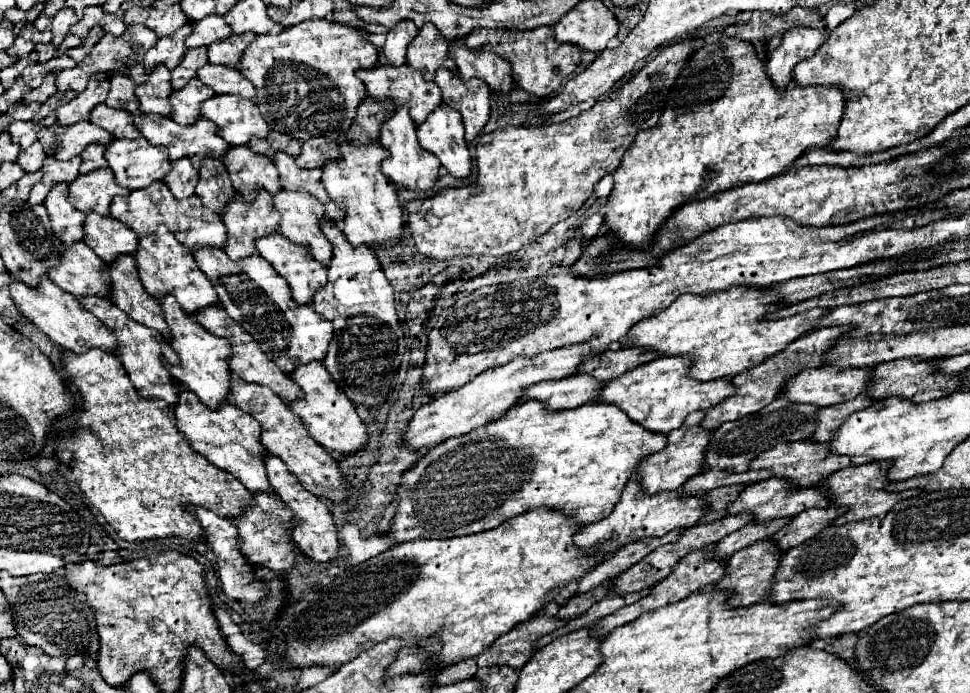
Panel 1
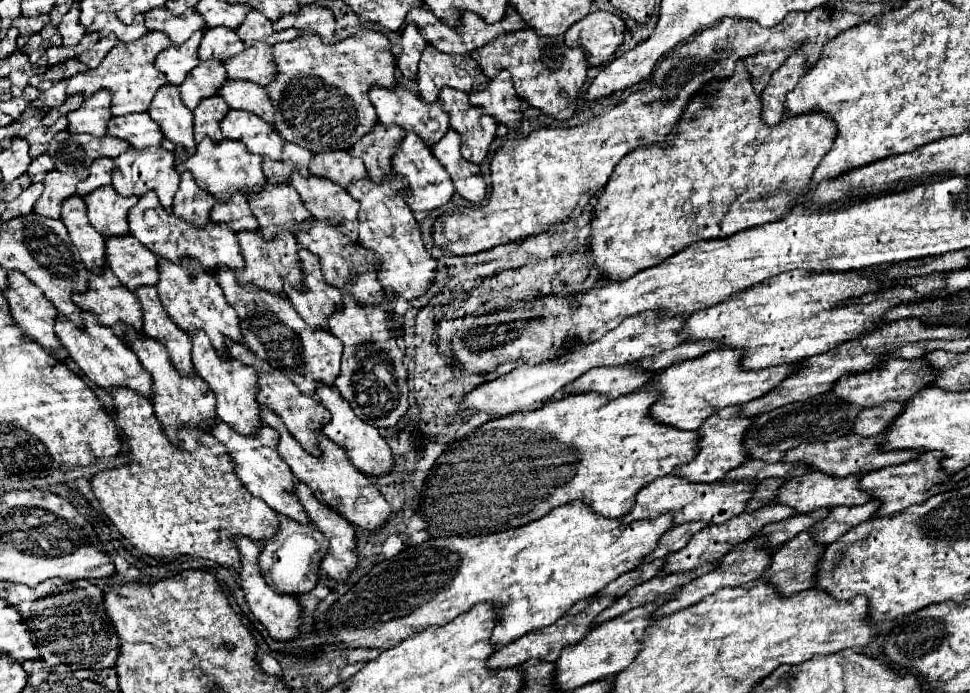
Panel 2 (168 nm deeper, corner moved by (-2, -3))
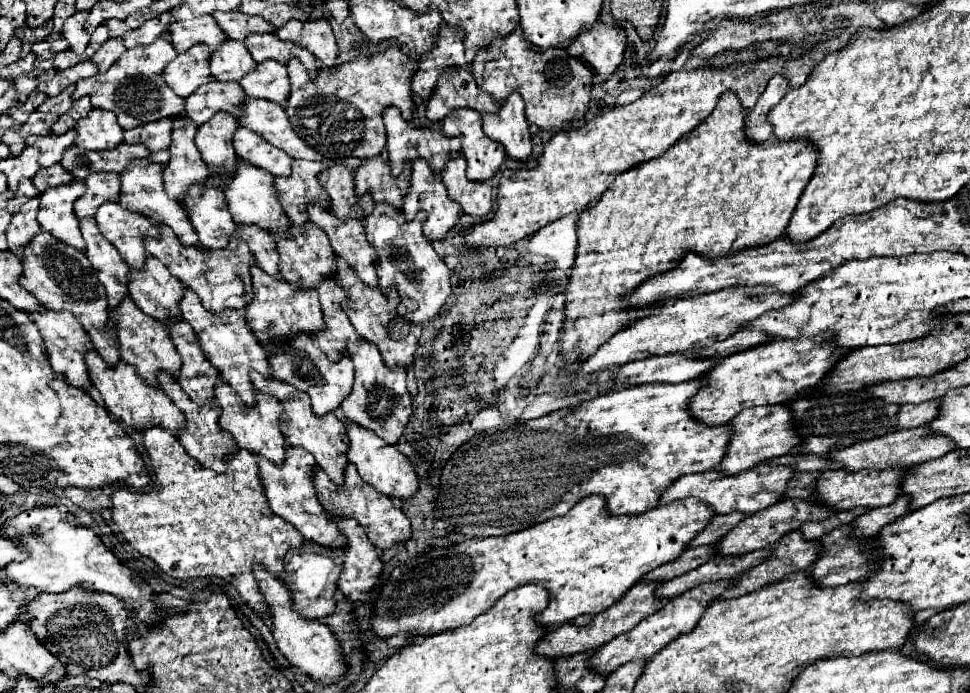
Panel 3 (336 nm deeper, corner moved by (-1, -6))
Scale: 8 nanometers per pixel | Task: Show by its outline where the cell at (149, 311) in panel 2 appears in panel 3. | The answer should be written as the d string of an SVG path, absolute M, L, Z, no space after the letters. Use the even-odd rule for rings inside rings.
M174 320L166 324L166 330L170 332L174 346L178 354L182 356L182 372L178 378L178 384L182 390L194 400L204 402L214 400L214 388L216 388L216 378L220 376L218 370L204 358L204 352L200 346L196 346L196 334L192 334L192 326L184 320Z

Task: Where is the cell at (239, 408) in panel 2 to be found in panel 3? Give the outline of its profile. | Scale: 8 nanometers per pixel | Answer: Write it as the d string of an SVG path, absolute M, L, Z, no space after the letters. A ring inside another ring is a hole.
M220 380L216 386L216 402L222 408L222 416L220 416L218 424L222 430L228 430L228 434L232 434L238 448L250 450L254 454L262 454L270 462L280 464L280 462L284 462L284 450L288 446L286 438L280 430L280 402L262 392L256 392L256 398L258 398L258 404L250 408L240 400L240 396L232 390L232 386L228 386L224 380Z

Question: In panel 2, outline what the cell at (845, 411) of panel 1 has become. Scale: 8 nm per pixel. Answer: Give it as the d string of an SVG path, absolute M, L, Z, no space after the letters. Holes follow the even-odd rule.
M889 401L889 403L881 403L877 407L867 407L861 411L861 415L857 415L857 419L853 421L853 435L879 435L883 433L889 423L897 417L897 413L901 413L903 405Z

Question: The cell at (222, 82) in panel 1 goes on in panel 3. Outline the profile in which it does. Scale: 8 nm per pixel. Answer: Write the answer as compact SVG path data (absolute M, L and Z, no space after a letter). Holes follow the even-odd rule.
M246 98L242 110L244 114L240 116L240 126L260 134L272 146L284 150L292 158L322 160L322 156L310 146L306 146L306 142L294 132L282 106L276 106L274 102L266 100Z

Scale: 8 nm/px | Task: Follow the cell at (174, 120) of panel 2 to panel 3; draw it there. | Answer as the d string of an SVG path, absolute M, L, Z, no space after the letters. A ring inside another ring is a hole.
M178 116L174 118L174 132L172 132L172 144L170 144L170 162L164 168L164 190L166 194L180 202L184 198L184 190L192 184L204 184L204 178L208 178L208 168L198 154L198 148L194 144L196 126L190 118Z

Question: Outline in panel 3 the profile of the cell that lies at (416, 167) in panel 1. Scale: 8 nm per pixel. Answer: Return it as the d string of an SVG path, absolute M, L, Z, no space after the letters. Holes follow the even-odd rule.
M416 160L412 164L412 178L410 178L410 192L404 198L404 214L408 220L414 220L416 214L420 210L428 212L426 220L424 220L424 236L430 238L430 242L436 240L444 240L446 234L458 224L458 218L462 214L462 208L458 202L452 202L446 194L446 186L442 184L442 180L428 168L428 164L424 160Z

